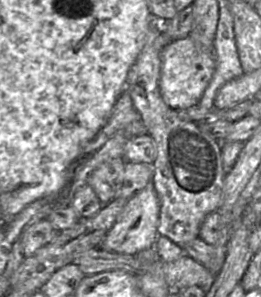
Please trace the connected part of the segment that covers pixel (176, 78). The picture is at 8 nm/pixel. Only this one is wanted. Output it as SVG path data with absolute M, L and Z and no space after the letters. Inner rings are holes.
M189 37L171 41L160 53L161 72L159 88L163 101L175 111L183 111L199 103L214 71L213 50L201 51Z

